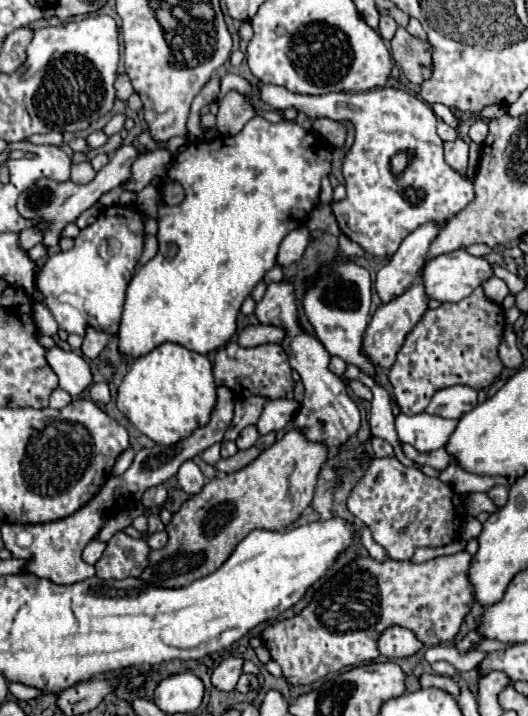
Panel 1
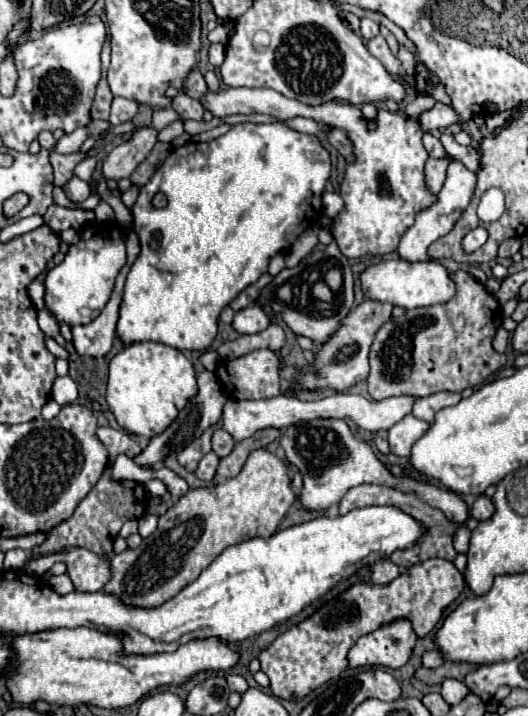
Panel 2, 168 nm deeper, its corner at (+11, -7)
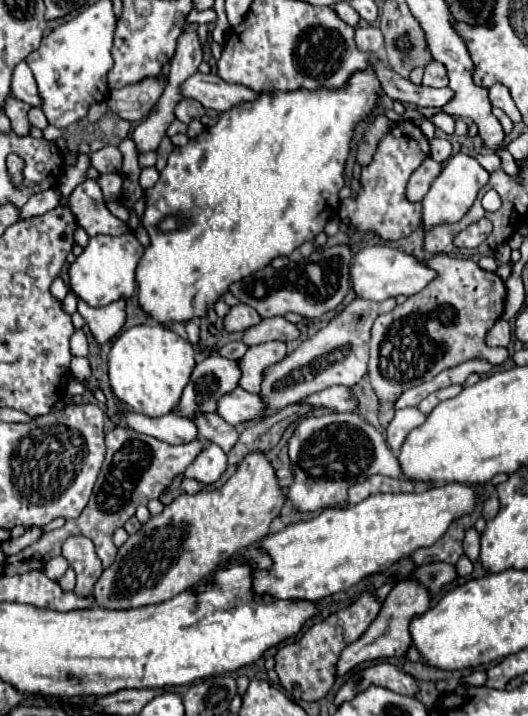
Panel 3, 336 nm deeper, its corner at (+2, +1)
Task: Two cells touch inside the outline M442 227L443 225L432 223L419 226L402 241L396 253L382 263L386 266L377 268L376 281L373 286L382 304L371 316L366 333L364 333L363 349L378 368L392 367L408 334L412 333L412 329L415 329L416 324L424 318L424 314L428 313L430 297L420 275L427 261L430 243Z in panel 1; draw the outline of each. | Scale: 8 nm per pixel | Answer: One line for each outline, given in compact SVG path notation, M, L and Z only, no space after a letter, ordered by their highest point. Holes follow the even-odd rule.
M432 223L419 226L418 229L414 230L412 234L409 234L402 241L396 253L382 263L386 264L386 266L377 268L376 281L373 283L373 286L383 304L388 304L388 302L392 302L392 300L404 294L410 288L412 282L415 282L415 279L421 275L422 267L427 261L430 243L436 238L442 227L443 225Z
M419 276L404 294L392 300L392 302L388 302L388 304L382 303L378 307L378 310L371 316L366 333L364 333L363 346L364 352L368 354L374 365L377 365L378 368L389 369L392 367L408 334L412 333L412 329L415 329L416 324L424 318L424 314L428 313L428 300L430 300L430 297L423 279Z

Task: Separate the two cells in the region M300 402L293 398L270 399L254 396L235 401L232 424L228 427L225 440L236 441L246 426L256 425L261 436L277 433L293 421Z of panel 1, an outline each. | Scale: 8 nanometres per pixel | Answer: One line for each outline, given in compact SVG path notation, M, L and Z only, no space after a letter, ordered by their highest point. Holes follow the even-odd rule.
M267 396L238 398L235 401L233 421L225 434L225 440L236 441L246 426L256 425L264 410L264 405L270 400Z
M293 398L271 399L264 405L264 410L256 423L256 428L261 436L277 433L293 421L300 402Z

